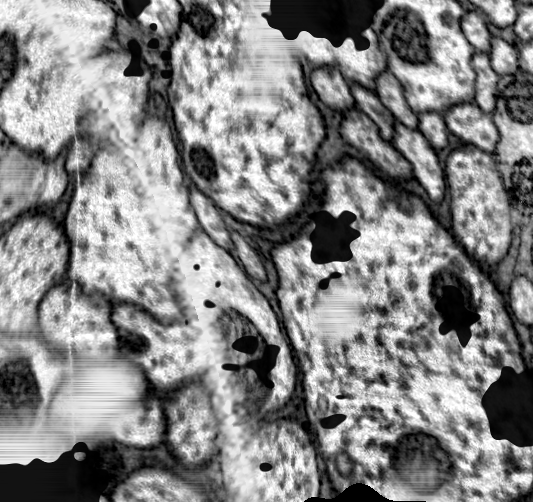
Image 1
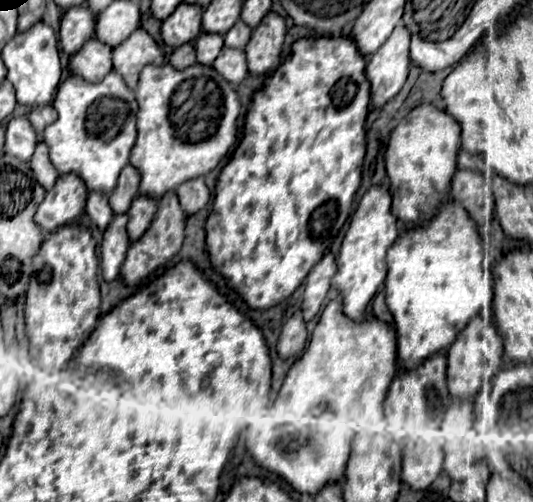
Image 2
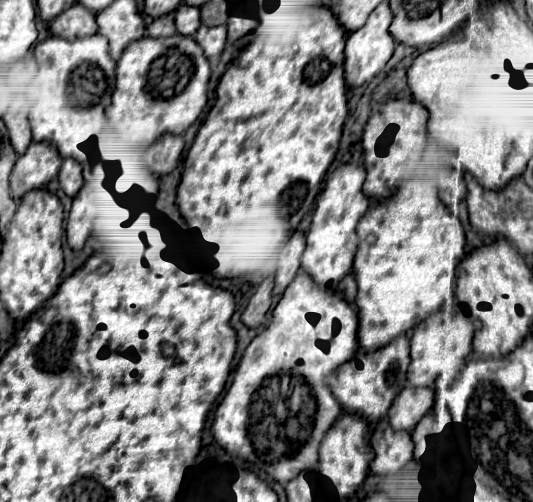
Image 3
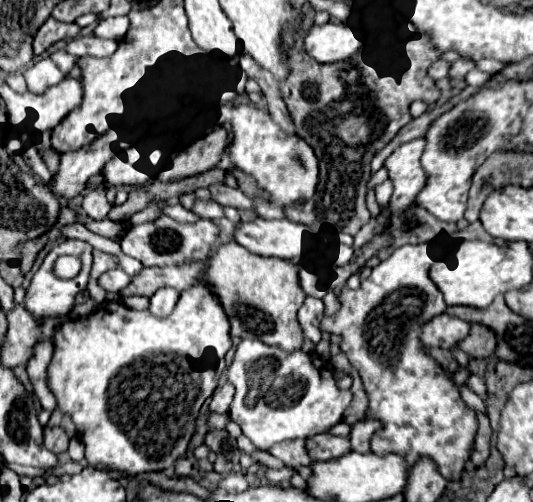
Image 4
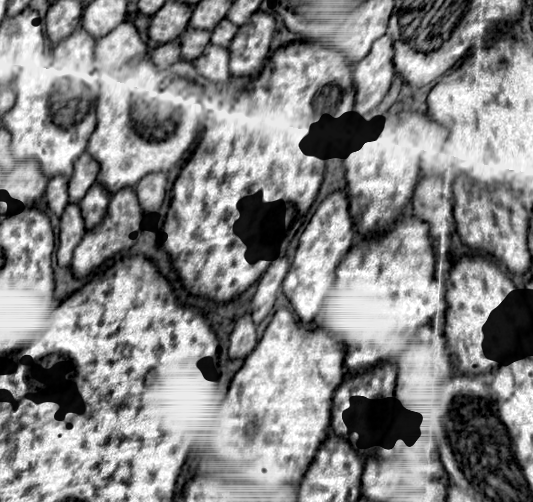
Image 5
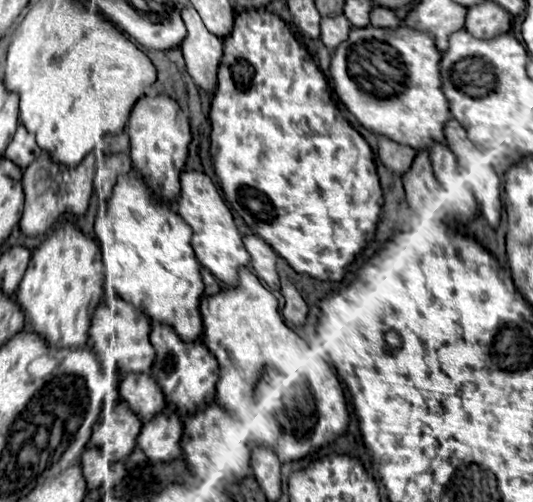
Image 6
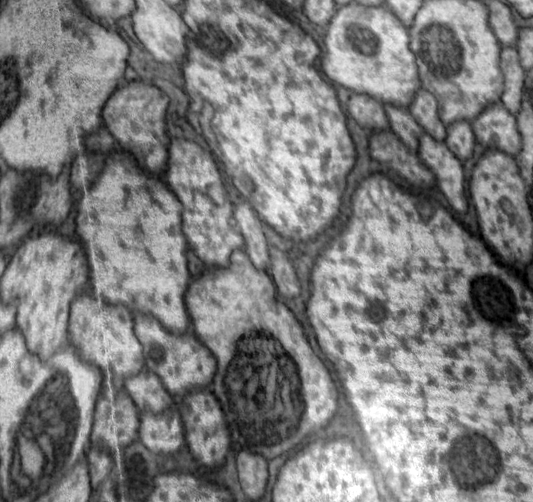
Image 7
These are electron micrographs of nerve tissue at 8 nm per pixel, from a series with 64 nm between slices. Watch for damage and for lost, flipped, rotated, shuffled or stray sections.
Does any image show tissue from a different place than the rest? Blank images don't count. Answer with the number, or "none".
4

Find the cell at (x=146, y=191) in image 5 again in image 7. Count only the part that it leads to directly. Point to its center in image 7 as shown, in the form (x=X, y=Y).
(x=368, y=111)

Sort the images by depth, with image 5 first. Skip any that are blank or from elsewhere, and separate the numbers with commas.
5, 2, 6, 3, 1, 7

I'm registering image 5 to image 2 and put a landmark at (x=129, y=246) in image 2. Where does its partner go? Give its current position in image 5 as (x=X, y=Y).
(x=85, y=227)

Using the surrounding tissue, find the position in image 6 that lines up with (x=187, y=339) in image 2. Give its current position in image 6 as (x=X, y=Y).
(x=416, y=308)

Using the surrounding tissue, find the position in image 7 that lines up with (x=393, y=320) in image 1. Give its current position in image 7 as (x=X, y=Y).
(x=437, y=332)

